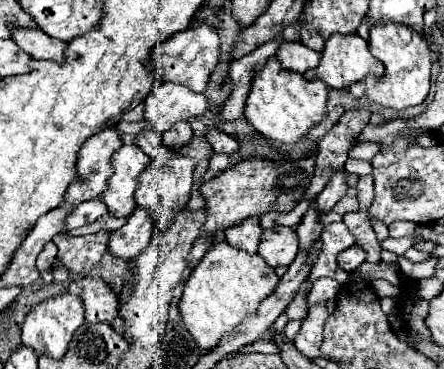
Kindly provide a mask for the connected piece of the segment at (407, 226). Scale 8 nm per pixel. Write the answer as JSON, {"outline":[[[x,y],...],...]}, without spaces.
{"outline":[[[395,221],[389,226],[389,236],[391,238],[403,238],[410,236],[417,228],[417,224],[410,221]]]}

